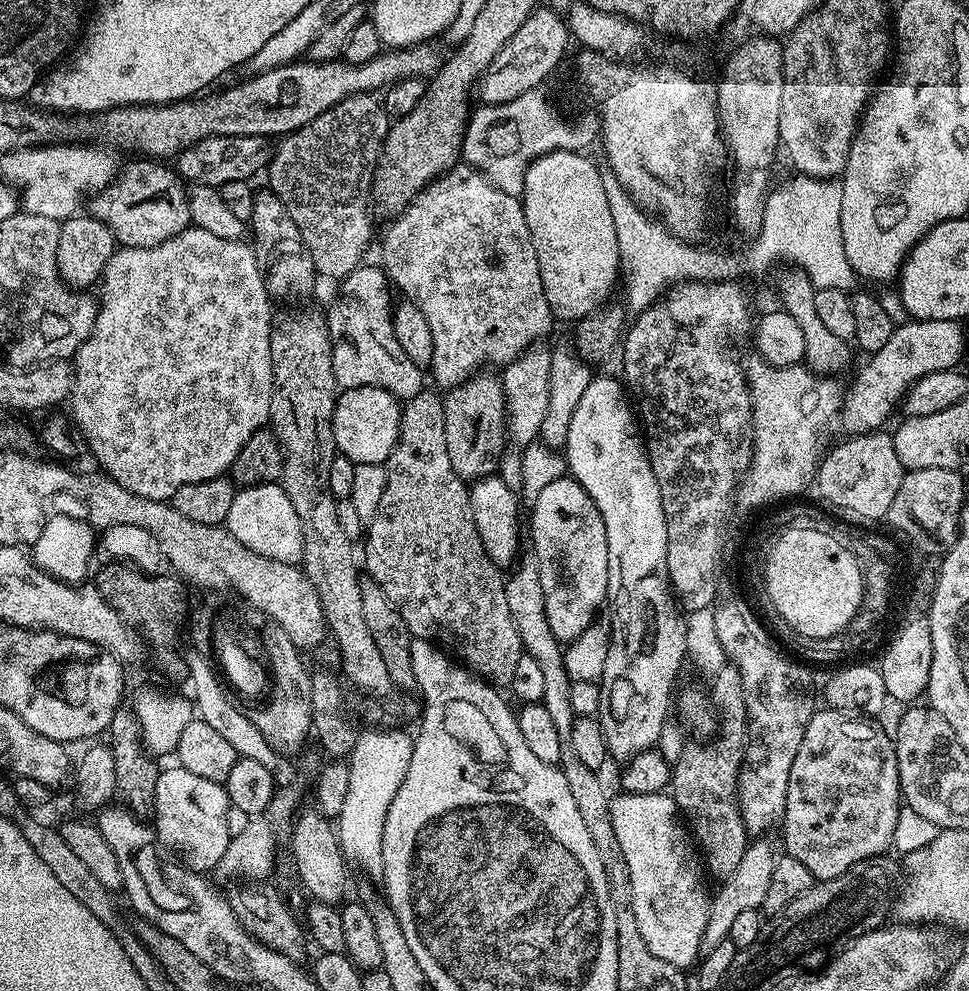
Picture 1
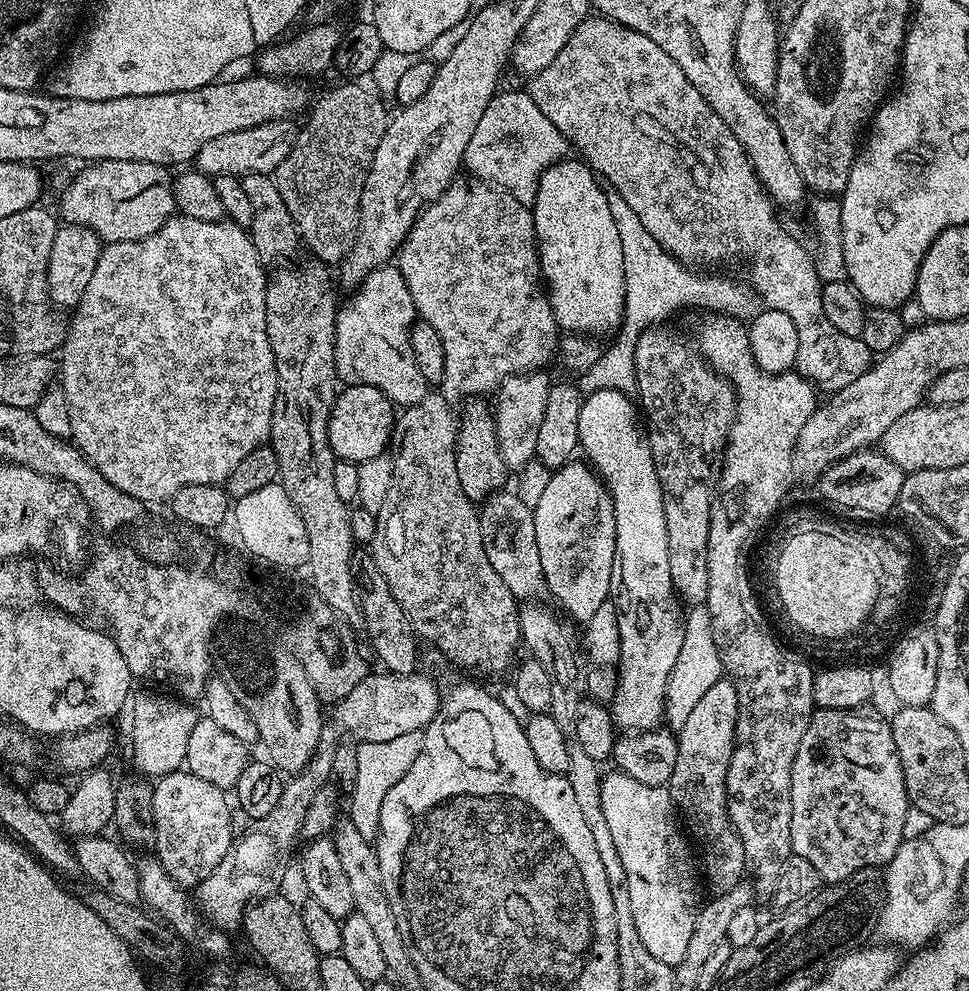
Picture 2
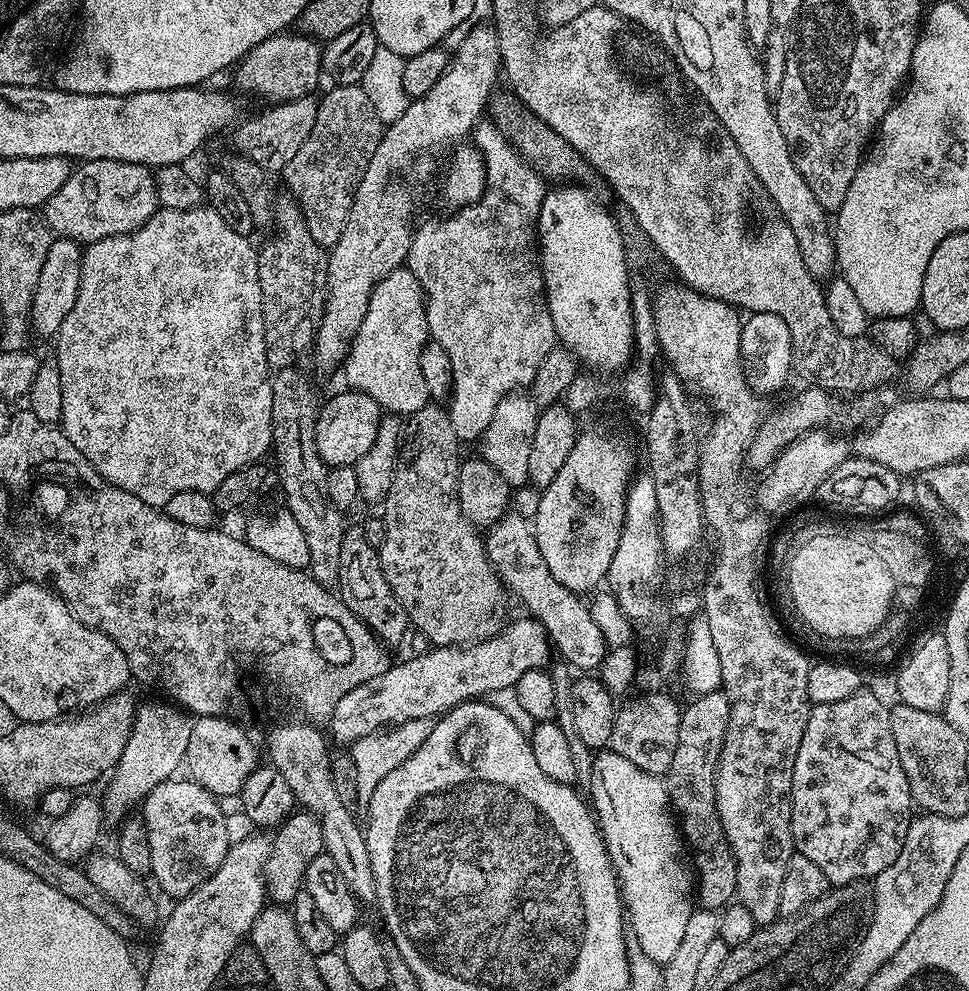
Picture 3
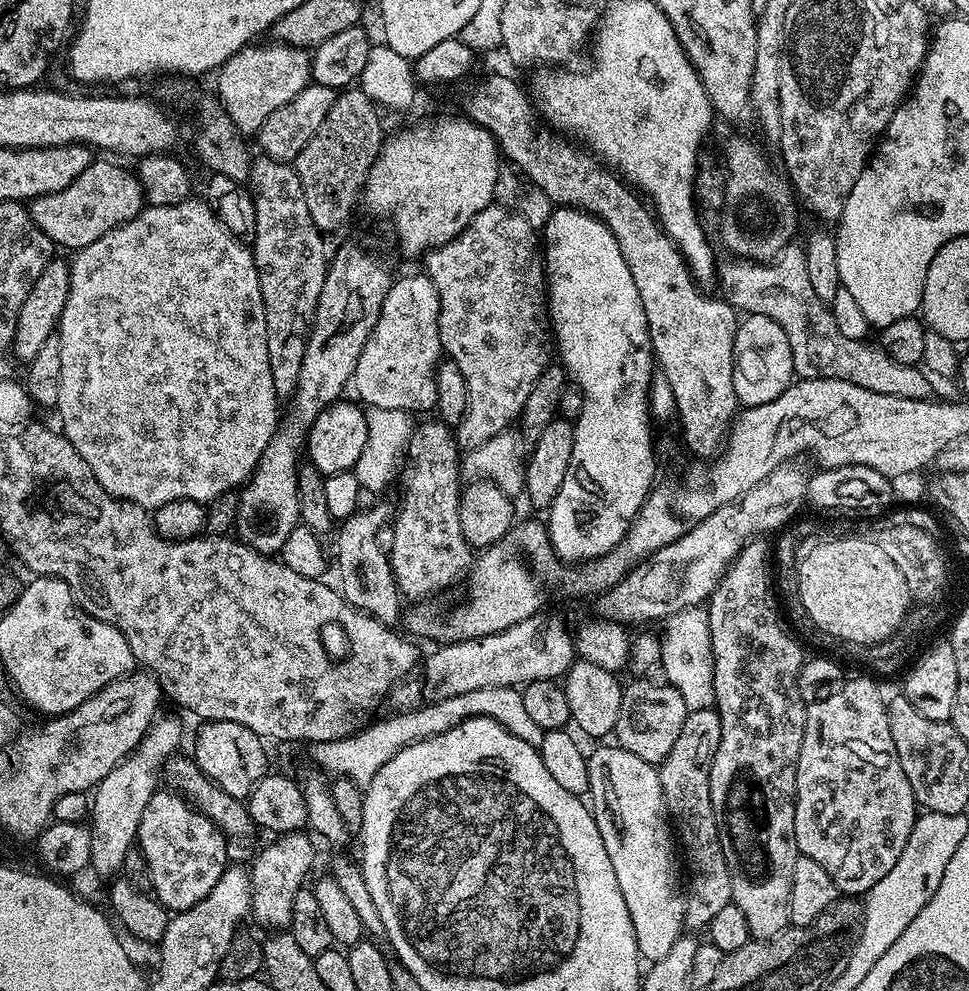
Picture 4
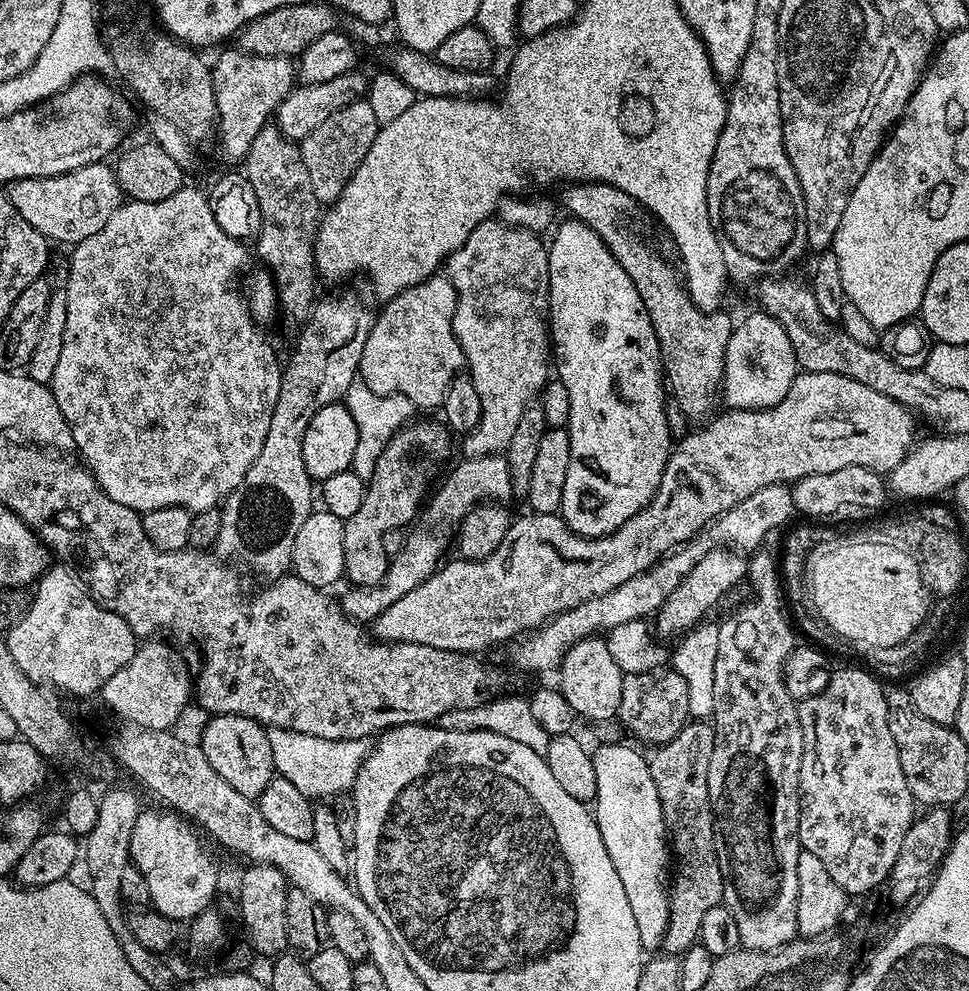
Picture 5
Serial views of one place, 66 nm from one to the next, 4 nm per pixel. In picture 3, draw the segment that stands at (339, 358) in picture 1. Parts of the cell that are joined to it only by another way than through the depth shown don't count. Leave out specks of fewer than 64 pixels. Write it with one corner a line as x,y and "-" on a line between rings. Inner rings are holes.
407,266
395,268
390,274
386,274
386,278
382,278
382,282
378,282
378,286
374,286
366,318
362,318
358,334
348,345
348,355
342,365
342,373
348,379
347,387
374,398
374,402
378,402
385,413
411,414
430,403
420,365
420,355
430,339
424,302
424,291
420,289
418,278
414,278

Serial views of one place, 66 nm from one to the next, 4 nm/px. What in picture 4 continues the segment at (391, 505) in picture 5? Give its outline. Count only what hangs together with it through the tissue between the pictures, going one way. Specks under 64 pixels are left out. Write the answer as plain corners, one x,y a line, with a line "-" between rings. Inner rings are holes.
376,504
373,508
365,507
363,510
357,510
350,518
346,518
335,529
334,537
336,536
336,560
334,556
334,568
340,571
340,584
338,583
339,591
342,593
345,600
352,605
353,608
364,612
372,619
382,622
386,626
392,626
401,619
402,597
396,587
396,575
392,573
391,559
382,550
378,550
376,533
384,525
387,525
390,520
390,508
384,504

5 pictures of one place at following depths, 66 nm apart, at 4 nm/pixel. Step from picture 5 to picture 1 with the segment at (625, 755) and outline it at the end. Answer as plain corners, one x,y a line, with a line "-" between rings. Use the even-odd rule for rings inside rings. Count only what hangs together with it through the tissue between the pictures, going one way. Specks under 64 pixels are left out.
621,791
619,795
620,797
612,800
611,818
614,822
614,835
618,837
618,846
622,846
622,858
626,858
626,866
630,866
632,909
634,918
638,918
638,930
642,930
646,946
650,946
650,951
658,954
662,962
670,962
681,970
688,970
688,967
691,969
702,956
700,943
706,930
710,903
710,888
708,892
704,885
706,876
702,871
701,857
678,815
676,802
671,795
664,792
634,794
626,791

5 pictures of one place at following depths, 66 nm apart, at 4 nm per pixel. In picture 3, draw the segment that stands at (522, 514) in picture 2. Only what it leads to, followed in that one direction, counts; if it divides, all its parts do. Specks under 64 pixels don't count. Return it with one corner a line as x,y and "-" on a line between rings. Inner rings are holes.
515,510
505,512
498,523
487,529
484,549
488,561
511,595
513,592
529,608
527,611
540,620
555,651
560,651
565,656
561,657
573,669
581,668
581,673
588,674
599,669
606,653
602,630
598,630
598,625
594,623
591,607
585,601
583,604
577,593
566,590
566,586
550,574
550,566
546,566
546,558
542,558
542,550
538,550
533,521
520,516

